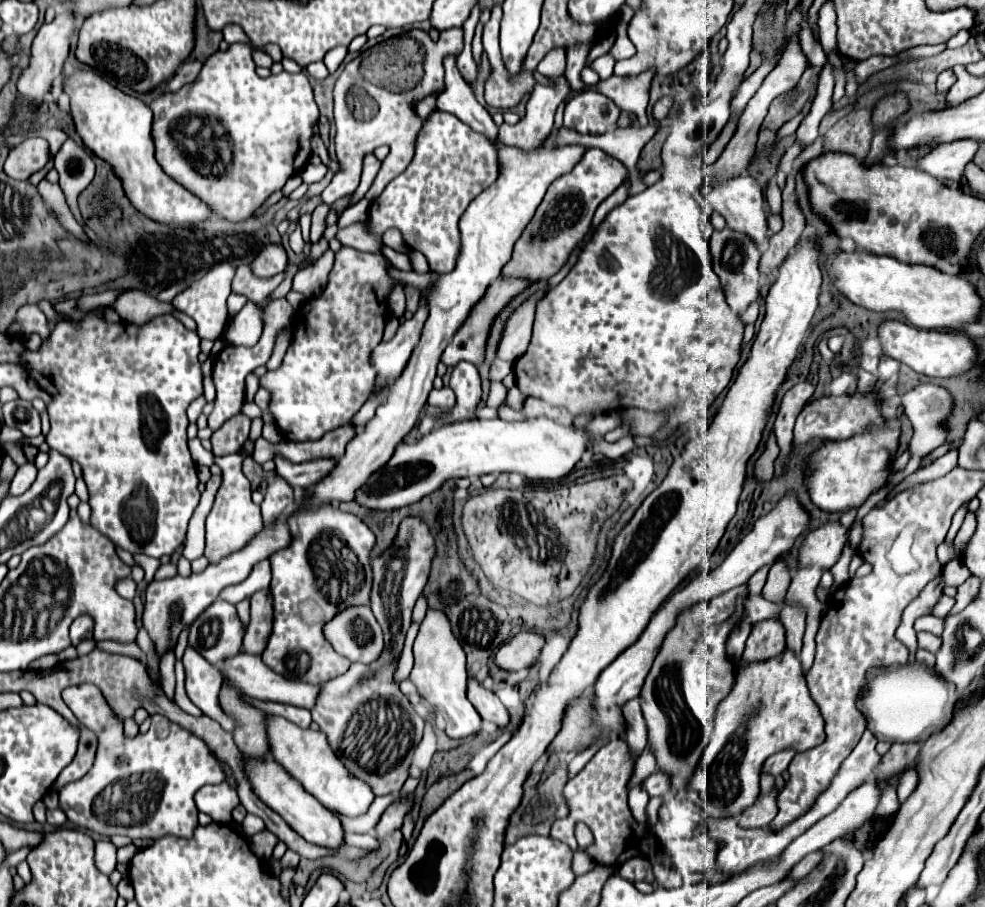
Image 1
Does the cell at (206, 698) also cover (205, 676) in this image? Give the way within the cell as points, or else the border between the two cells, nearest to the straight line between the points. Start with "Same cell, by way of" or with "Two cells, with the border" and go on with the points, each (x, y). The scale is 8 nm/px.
Same cell, by way of (204, 687)

